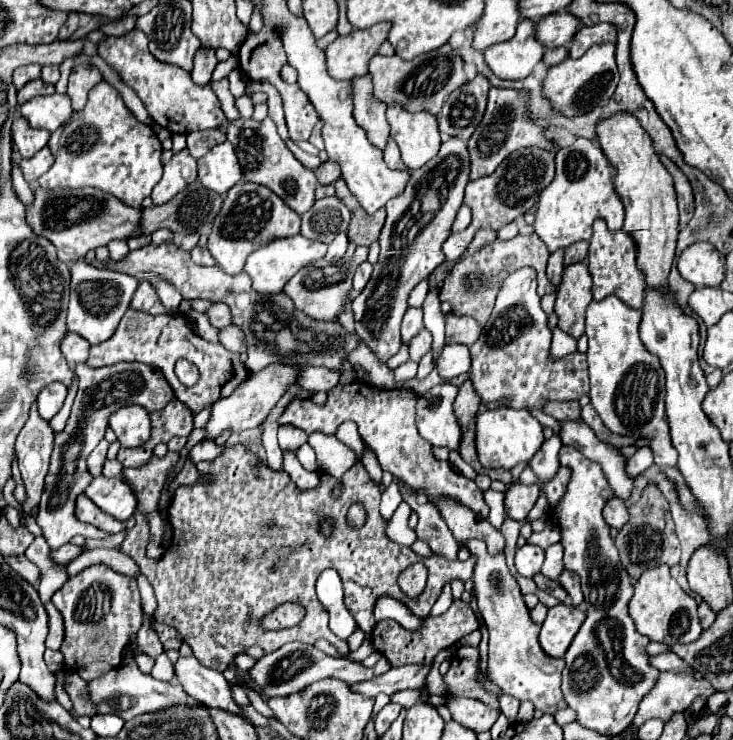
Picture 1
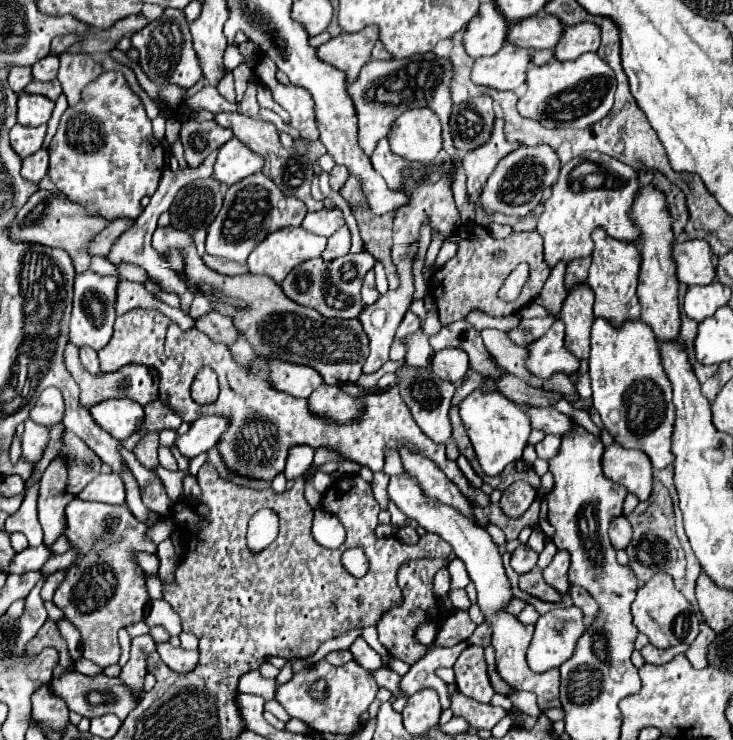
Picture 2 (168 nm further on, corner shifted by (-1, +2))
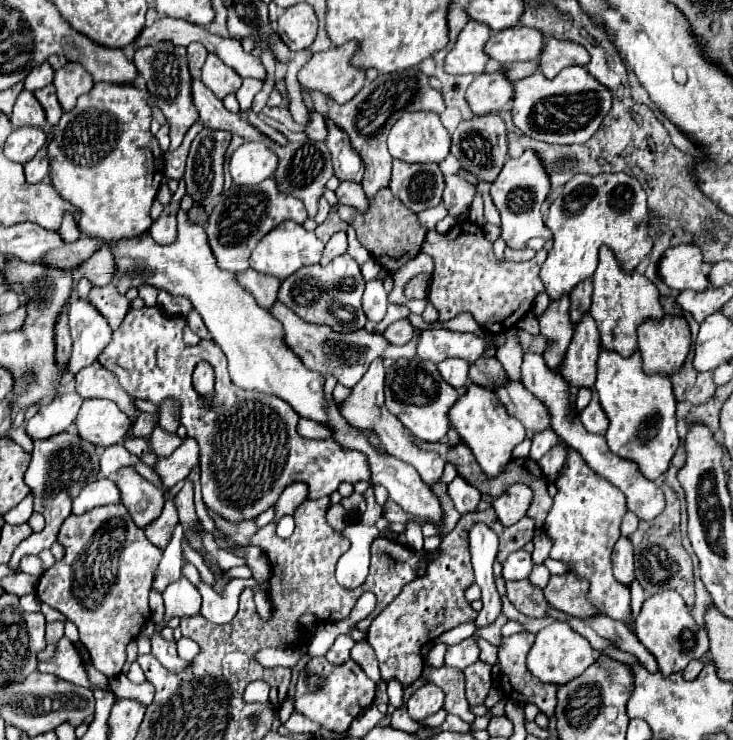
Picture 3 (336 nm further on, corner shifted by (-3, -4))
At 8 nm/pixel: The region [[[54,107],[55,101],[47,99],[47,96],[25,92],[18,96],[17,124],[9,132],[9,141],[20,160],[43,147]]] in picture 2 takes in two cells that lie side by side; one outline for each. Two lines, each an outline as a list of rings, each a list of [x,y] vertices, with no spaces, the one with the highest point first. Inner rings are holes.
[[[21,92],[17,100],[17,123],[26,127],[47,125],[54,107],[55,101],[47,96]]]
[[[17,123],[9,132],[10,146],[22,160],[43,147],[46,133],[47,125],[26,127]]]

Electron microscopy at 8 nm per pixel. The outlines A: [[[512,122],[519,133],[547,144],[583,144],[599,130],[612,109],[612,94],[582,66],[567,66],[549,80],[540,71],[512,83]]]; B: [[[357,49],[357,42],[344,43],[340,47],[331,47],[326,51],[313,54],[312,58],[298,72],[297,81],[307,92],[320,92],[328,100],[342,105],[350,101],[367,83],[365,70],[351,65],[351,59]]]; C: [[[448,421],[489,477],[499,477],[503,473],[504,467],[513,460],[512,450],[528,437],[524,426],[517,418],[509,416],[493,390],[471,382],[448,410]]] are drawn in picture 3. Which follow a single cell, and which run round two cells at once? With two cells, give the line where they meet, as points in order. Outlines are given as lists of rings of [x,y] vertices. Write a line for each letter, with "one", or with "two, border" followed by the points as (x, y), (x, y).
A: one
B: one
C: one

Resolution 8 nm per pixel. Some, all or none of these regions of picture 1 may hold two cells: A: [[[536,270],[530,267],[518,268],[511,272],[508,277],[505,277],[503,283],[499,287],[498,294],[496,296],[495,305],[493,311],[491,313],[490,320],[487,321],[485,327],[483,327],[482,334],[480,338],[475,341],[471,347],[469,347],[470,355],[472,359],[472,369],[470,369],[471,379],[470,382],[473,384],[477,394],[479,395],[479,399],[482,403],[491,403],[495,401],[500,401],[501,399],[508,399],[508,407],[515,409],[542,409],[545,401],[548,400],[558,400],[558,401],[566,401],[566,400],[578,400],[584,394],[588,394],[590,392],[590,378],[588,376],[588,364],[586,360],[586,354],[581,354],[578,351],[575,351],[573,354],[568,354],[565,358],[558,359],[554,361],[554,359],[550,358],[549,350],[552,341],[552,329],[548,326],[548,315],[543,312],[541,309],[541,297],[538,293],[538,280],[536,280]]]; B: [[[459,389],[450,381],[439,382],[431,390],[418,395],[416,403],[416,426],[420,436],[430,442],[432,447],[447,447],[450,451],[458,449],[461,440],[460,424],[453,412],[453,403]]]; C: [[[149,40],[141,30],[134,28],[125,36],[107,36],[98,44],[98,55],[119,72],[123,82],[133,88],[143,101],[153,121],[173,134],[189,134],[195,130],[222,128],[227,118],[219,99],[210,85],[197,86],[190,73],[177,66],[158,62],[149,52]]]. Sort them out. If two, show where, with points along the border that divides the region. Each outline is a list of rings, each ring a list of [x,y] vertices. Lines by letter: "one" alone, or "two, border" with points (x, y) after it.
A: one
B: one
C: one

